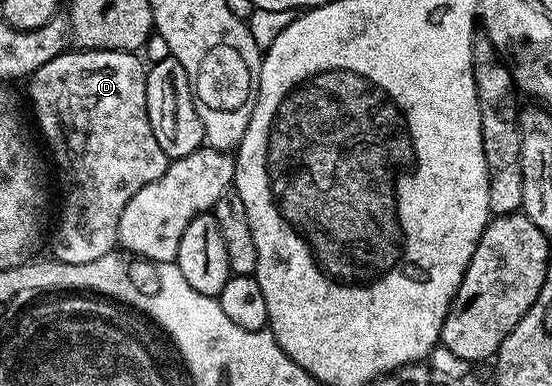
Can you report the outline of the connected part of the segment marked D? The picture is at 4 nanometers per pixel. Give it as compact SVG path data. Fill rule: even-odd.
M67 50L60 53L52 62L44 62L40 70L36 70L28 77L30 84L30 104L34 107L34 120L38 123L37 135L46 139L50 147L50 156L54 159L54 168L58 171L58 184L62 187L62 209L58 212L58 225L54 228L53 259L62 264L84 266L84 262L96 262L96 258L104 258L108 253L115 251L118 244L118 227L120 214L124 214L124 206L128 206L131 198L136 198L136 193L144 190L148 182L156 182L164 174L168 157L164 150L160 150L160 142L156 142L156 134L152 134L152 122L148 122L146 109L146 73L147 65L142 65L141 55L133 52L88 52L85 50Z

